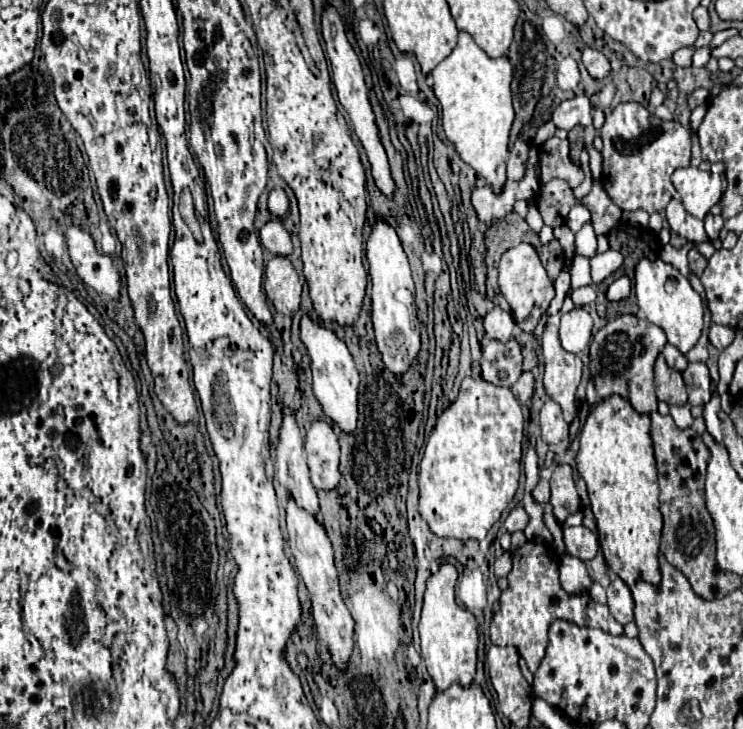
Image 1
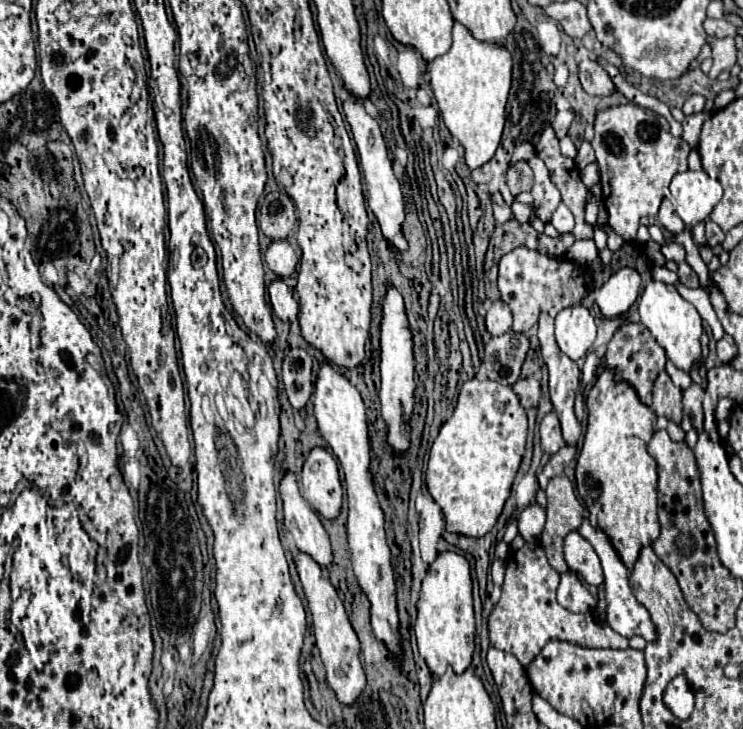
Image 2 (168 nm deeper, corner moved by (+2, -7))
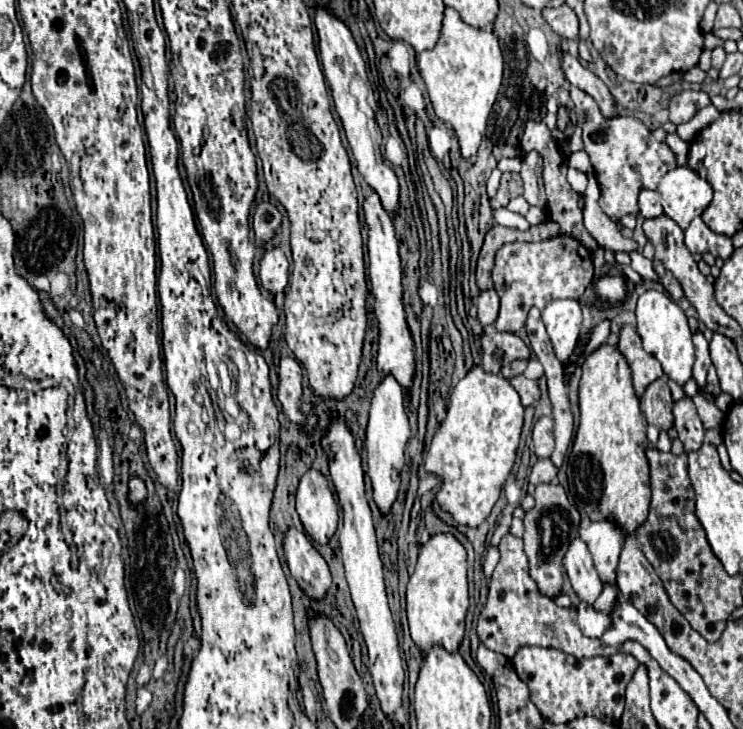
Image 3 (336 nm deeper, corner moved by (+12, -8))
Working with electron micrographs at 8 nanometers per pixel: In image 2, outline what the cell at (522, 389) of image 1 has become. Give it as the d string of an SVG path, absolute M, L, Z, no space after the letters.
M520 378L512 388L520 396L520 402L522 402L522 406L526 410L538 406L540 396L542 396L540 394L540 382L538 382L538 378Z

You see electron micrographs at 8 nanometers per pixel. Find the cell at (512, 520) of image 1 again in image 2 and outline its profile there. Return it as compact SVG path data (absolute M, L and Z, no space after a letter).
M530 504L520 516L518 516L518 530L520 536L526 542L538 542L542 536L542 528L546 522L546 512L538 504Z

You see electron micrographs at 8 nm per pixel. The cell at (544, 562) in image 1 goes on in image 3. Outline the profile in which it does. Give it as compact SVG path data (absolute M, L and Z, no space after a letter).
M508 533L502 537L498 549L500 549L500 561L490 579L488 601L478 617L478 637L488 649L502 653L508 659L512 659L516 651L524 645L554 647L574 657L596 657L596 655L618 653L618 647L608 647L600 639L590 639L582 635L576 623L576 611L558 607L550 597L546 597L538 589L538 585L528 573L530 567L522 539Z

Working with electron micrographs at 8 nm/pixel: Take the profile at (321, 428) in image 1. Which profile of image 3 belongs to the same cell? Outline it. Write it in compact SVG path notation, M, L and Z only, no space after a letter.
M308 469L300 477L296 489L296 511L306 533L322 545L328 543L338 527L338 505L326 477L318 469Z

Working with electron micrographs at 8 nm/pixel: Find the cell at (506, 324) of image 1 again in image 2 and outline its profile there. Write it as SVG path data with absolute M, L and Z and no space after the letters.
M494 300L486 314L486 328L492 336L500 336L512 328L510 308L502 300Z

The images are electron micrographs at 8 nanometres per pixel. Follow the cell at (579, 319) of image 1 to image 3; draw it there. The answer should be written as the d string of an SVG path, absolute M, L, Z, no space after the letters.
M574 299L552 301L542 311L542 321L554 345L556 357L562 363L568 361L568 357L576 349L576 343L580 339L580 329L582 329L582 311L580 311L578 301Z

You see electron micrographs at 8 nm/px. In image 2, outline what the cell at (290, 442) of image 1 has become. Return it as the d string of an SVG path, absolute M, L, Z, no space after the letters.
M286 472L282 478L280 496L284 500L284 526L292 534L298 552L308 554L322 568L328 568L332 564L328 534L318 514L302 498L298 478L292 472Z

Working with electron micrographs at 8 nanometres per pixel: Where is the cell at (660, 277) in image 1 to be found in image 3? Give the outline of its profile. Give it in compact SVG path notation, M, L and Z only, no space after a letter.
M648 289L638 297L636 305L636 319L638 319L638 333L642 337L642 345L648 353L652 353L664 373L674 379L676 383L686 383L692 377L692 363L694 363L694 345L692 345L692 333L688 327L688 319L684 311L664 293Z

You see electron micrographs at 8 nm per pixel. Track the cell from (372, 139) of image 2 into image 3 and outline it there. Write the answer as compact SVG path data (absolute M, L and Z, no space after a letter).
M376 191L364 199L364 217L368 223L368 257L370 257L370 281L372 293L376 297L376 315L380 323L380 347L378 347L378 371L392 373L400 385L408 387L414 377L414 341L410 337L406 315L402 307L402 269L398 257L398 239L394 231L392 215L382 207Z

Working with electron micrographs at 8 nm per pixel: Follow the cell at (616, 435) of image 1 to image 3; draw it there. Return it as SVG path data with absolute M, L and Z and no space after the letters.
M602 345L594 353L590 353L582 363L582 379L580 379L580 425L576 431L576 439L572 451L568 455L568 489L580 511L588 517L594 511L596 519L614 521L624 537L634 535L636 529L646 521L650 507L650 477L648 477L648 459L644 455L646 439L646 419L640 411L638 397L632 389L632 375L624 355L610 345Z

